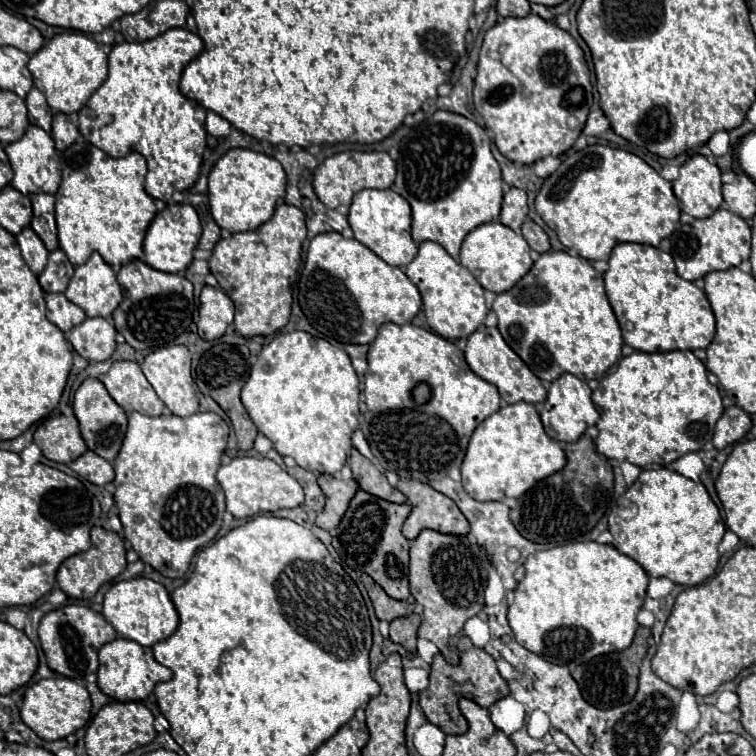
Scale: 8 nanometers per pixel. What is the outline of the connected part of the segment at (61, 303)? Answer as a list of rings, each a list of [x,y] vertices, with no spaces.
[[[61,292],[47,294],[45,300],[47,300],[47,318],[55,326],[59,326],[59,330],[67,332],[71,330],[71,326],[77,326],[79,322],[85,320],[85,312],[73,302],[69,302]]]

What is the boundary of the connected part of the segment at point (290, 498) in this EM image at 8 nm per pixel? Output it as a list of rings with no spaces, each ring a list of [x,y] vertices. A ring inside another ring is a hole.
[[[265,456],[233,458],[229,464],[223,464],[217,470],[217,482],[225,492],[227,510],[235,518],[243,518],[243,520],[263,512],[275,512],[279,508],[295,508],[303,502],[301,484],[293,476],[289,476],[281,466],[277,466],[273,460]]]

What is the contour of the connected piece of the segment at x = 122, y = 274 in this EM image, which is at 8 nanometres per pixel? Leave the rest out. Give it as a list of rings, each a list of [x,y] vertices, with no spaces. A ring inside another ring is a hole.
[[[131,260],[121,266],[117,280],[123,288],[123,302],[113,312],[113,324],[125,342],[135,350],[169,346],[189,328],[195,304],[193,284],[185,276],[159,272],[141,260]]]

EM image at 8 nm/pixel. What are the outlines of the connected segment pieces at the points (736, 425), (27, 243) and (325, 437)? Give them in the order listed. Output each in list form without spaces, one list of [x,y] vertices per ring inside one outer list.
[[[739,406],[725,408],[713,434],[713,446],[717,450],[723,450],[725,446],[741,440],[749,430],[751,430],[751,418],[745,410],[741,410]]]
[[[25,228],[19,236],[17,236],[17,244],[21,248],[21,256],[27,262],[27,266],[31,268],[31,272],[35,276],[39,276],[47,264],[49,258],[49,250],[45,248],[45,244],[41,242],[41,238],[31,230]]]
[[[301,330],[277,334],[269,344],[263,346],[263,350],[261,350],[257,362],[253,364],[251,374],[249,374],[249,380],[245,382],[245,386],[243,386],[243,390],[241,390],[241,402],[243,402],[245,410],[247,410],[247,414],[251,416],[251,420],[255,422],[257,430],[259,430],[261,434],[265,434],[265,436],[273,442],[275,450],[277,450],[281,456],[291,456],[291,458],[295,458],[295,462],[297,462],[299,466],[303,466],[305,470],[319,472],[319,474],[331,474],[331,476],[335,476],[335,474],[343,468],[343,464],[345,464],[345,460],[347,460],[347,456],[349,456],[349,450],[351,450],[351,432],[357,430],[357,426],[359,426],[359,378],[357,378],[357,374],[355,374],[355,370],[353,370],[353,366],[351,366],[351,358],[343,352],[342,348],[331,346],[327,340],[317,338],[317,336],[311,336],[309,332],[301,332]]]

